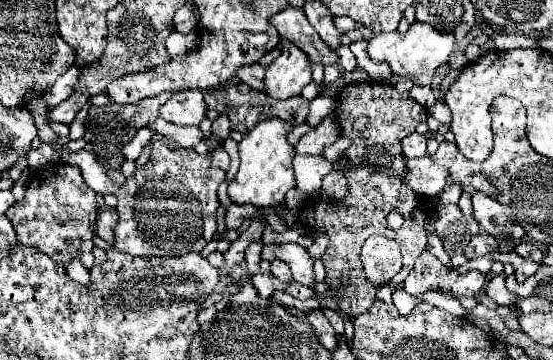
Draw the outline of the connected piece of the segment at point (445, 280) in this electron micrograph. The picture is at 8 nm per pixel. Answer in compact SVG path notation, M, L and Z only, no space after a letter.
M425 250L411 274L405 278L405 292L411 296L421 296L425 292L435 292L435 290L447 290L455 296L475 296L477 292L483 290L485 276L477 270L469 270L465 274L457 274L453 270L447 270L429 250Z

